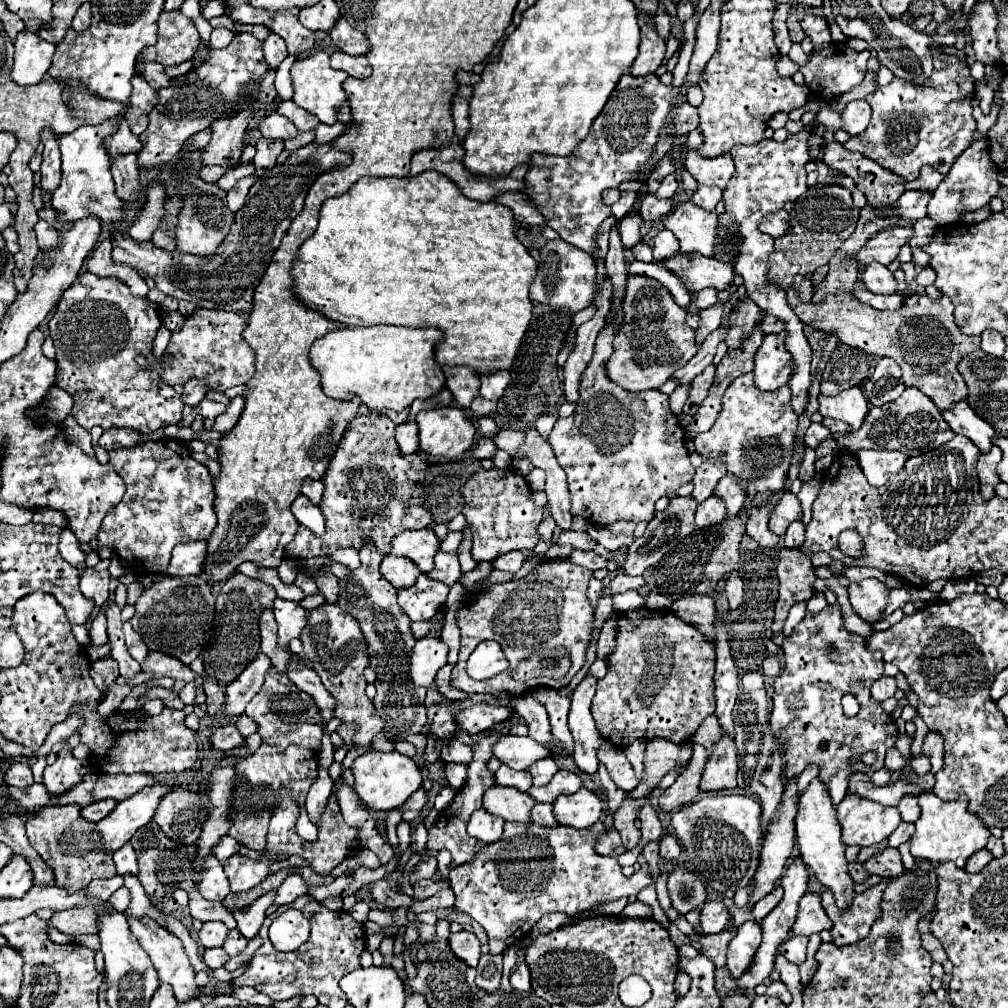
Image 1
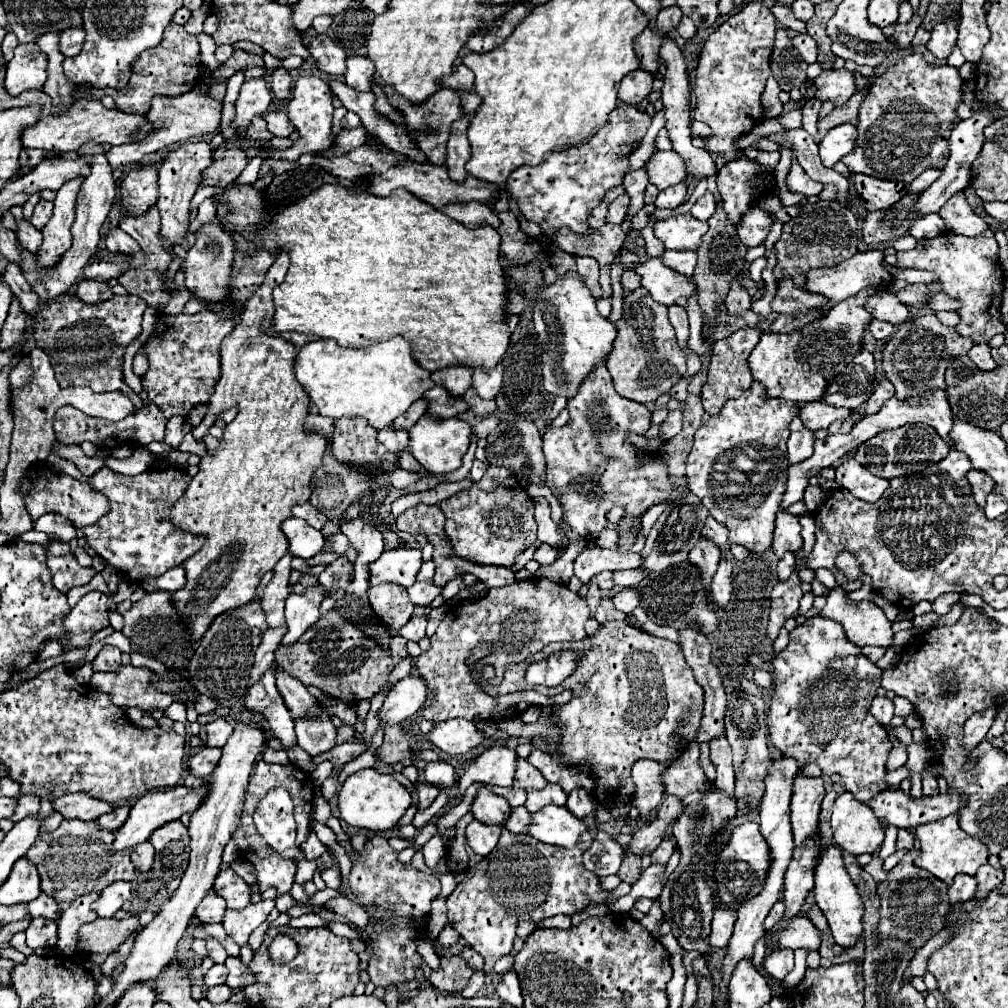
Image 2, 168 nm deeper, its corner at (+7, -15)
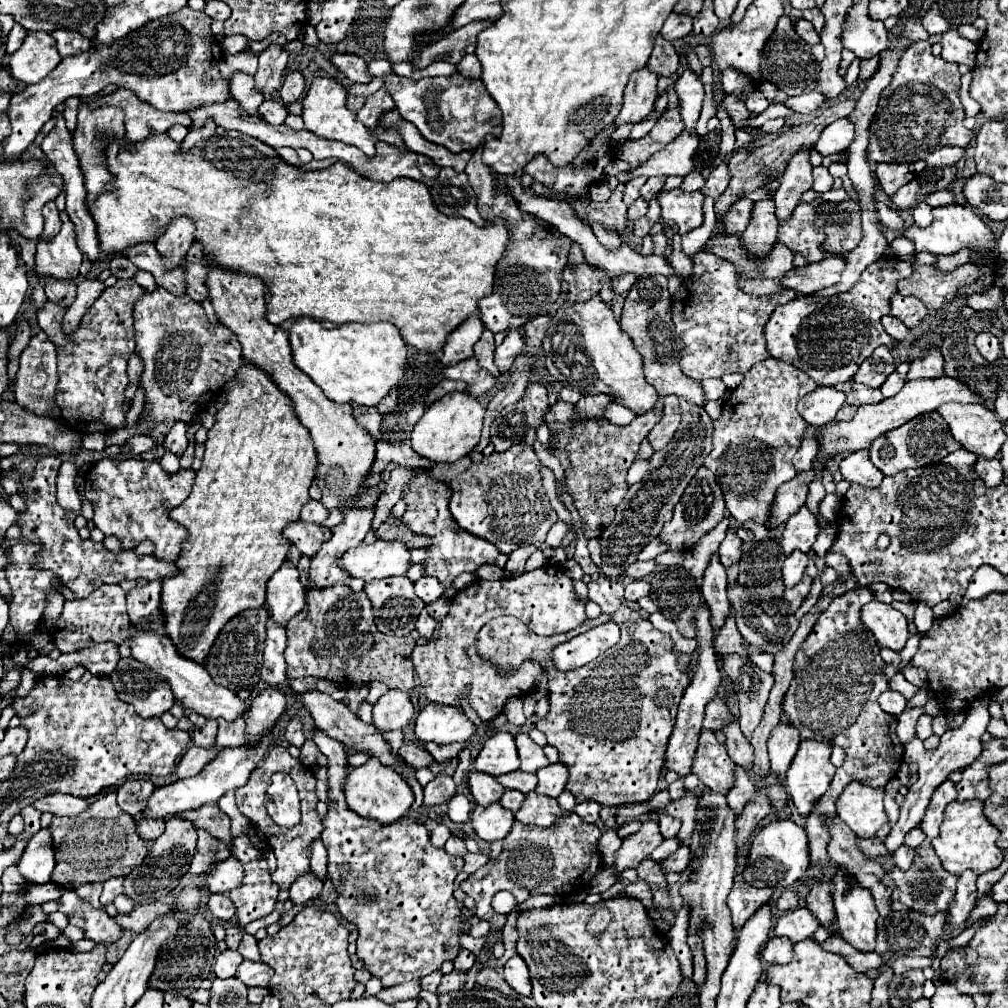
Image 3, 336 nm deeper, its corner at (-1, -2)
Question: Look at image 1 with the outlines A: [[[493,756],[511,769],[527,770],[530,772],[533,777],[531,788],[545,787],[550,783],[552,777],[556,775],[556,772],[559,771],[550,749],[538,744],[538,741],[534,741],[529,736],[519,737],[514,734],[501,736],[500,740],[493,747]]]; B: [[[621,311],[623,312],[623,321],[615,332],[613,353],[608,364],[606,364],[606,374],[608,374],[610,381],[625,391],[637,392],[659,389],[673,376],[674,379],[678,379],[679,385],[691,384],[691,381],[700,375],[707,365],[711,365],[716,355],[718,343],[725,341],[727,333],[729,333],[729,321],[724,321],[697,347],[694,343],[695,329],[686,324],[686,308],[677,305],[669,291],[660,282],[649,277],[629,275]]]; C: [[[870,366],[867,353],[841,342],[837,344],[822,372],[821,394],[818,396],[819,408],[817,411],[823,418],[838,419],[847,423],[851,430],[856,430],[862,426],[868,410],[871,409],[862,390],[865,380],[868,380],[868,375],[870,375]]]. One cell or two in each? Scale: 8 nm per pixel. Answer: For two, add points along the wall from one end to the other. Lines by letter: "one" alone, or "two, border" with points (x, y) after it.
A: two, border (552, 755), (539, 758), (526, 769)
B: two, border (697, 347), (693, 355), (674, 375)
C: two, border (861, 387), (854, 385), (836, 394), (820, 394)

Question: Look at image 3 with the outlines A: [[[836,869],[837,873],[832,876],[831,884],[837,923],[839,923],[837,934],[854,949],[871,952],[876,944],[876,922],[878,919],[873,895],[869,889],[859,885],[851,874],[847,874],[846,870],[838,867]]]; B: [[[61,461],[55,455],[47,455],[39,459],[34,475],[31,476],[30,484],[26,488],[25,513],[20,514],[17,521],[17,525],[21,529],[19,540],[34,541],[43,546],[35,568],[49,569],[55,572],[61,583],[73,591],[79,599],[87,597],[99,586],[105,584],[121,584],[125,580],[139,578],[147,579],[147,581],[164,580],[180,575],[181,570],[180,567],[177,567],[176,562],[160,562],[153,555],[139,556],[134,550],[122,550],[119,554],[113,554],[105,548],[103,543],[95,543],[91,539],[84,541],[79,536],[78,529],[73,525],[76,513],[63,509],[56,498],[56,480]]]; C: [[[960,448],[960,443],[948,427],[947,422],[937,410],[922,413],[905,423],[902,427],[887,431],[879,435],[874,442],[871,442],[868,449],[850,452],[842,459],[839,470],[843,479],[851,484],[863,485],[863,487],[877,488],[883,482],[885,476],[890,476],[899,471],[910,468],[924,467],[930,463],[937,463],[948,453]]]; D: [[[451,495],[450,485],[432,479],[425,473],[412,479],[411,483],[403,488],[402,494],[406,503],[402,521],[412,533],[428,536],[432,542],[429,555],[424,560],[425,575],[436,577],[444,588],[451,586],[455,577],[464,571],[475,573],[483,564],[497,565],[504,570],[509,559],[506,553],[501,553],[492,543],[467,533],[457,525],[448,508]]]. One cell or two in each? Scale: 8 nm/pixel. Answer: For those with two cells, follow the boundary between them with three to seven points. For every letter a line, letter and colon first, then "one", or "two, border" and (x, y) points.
A: one
B: one
C: two, border (868, 449), (870, 461), (885, 475)
D: one

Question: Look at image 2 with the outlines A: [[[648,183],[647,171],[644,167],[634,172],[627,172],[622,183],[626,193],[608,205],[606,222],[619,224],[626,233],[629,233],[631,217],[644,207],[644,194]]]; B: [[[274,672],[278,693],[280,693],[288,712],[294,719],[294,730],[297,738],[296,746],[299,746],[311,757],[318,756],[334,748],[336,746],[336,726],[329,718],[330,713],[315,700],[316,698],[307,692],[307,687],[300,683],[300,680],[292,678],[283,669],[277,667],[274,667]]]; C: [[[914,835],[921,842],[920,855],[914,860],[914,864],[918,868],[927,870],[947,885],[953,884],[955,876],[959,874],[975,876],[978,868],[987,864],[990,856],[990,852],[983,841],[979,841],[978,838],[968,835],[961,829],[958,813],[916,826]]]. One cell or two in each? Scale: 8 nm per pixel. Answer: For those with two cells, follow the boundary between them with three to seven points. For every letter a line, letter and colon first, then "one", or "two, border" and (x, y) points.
A: two, border (627, 193), (629, 205), (626, 215), (620, 224)
B: two, border (324, 709), (315, 717), (303, 716), (294, 719)
C: one

